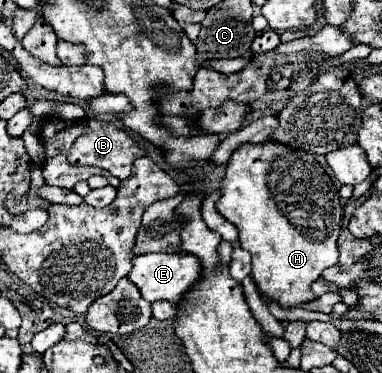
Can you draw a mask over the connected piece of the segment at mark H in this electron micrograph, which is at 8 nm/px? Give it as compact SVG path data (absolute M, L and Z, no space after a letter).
M275 140L261 144L241 144L231 154L217 192L221 192L215 204L217 212L237 226L241 248L249 250L253 256L251 276L259 292L269 300L277 300L281 306L297 306L301 302L315 300L315 294L309 286L321 276L325 268L337 262L337 236L341 230L339 192L315 156L311 152L293 150L291 146Z

